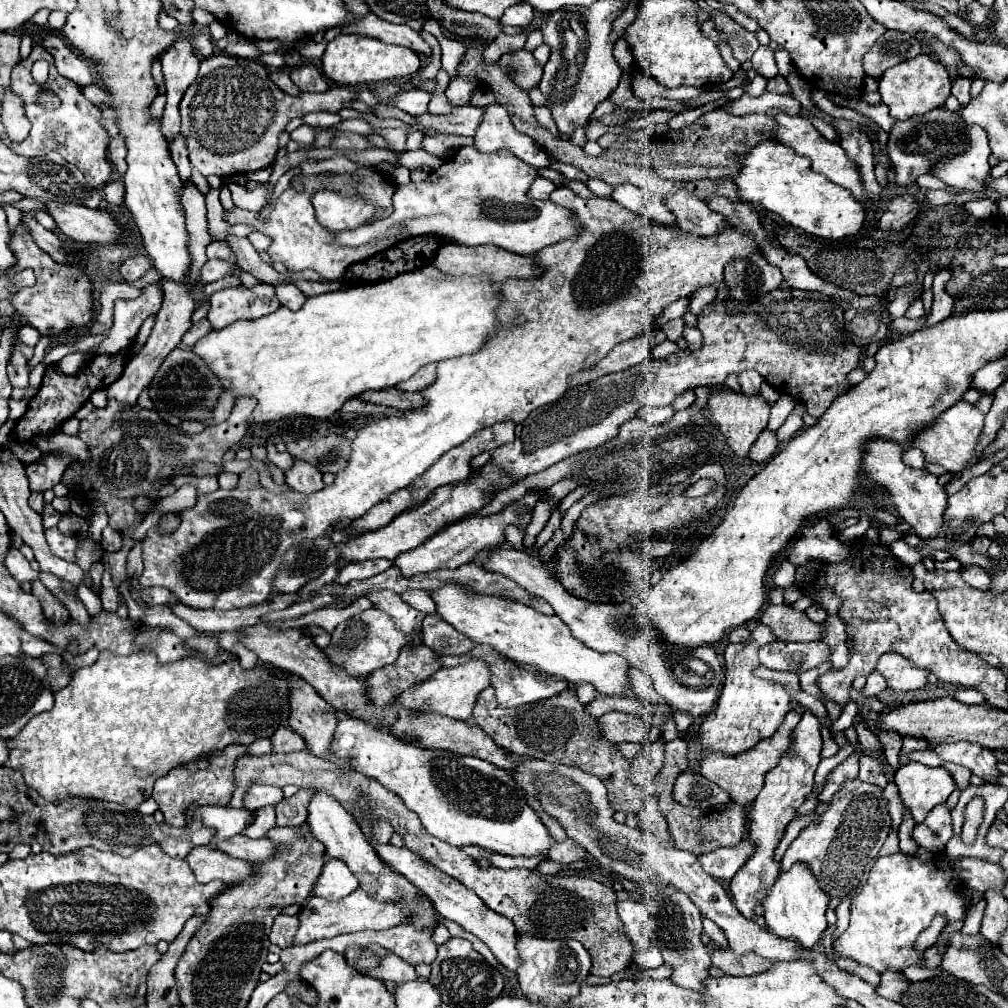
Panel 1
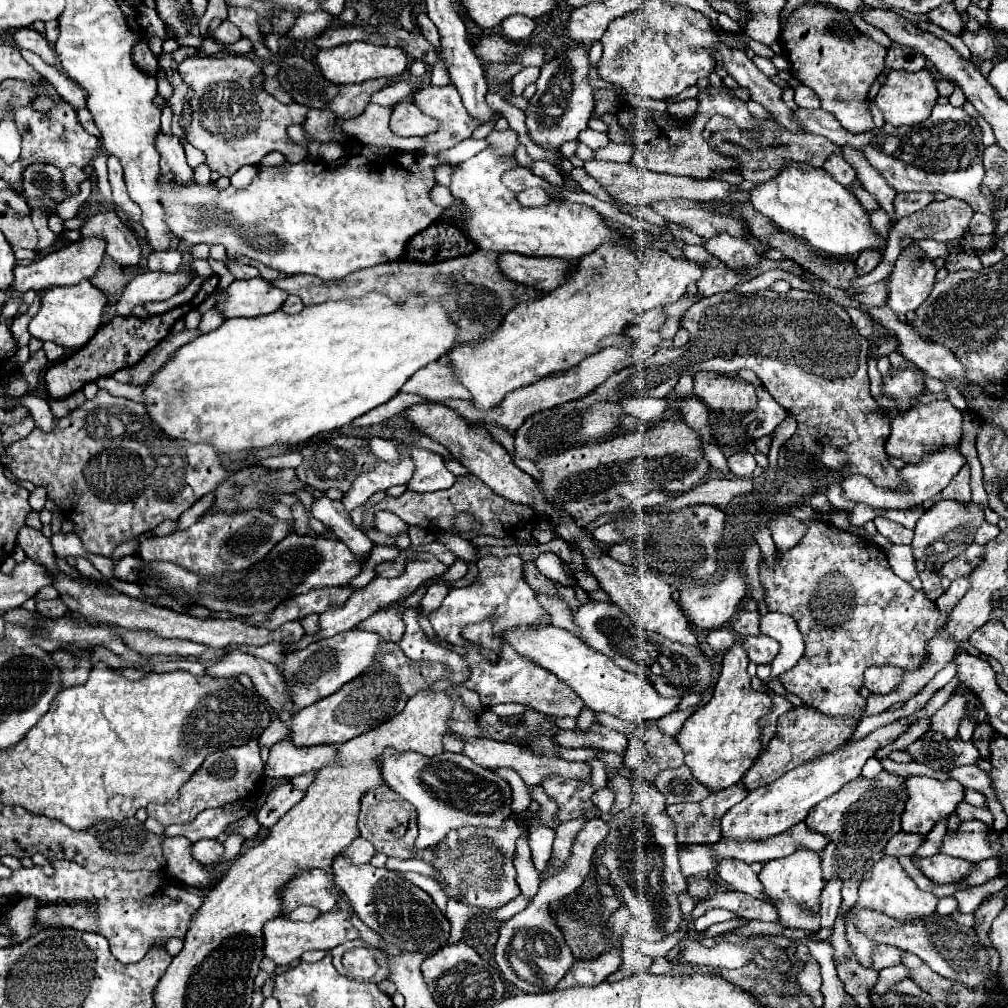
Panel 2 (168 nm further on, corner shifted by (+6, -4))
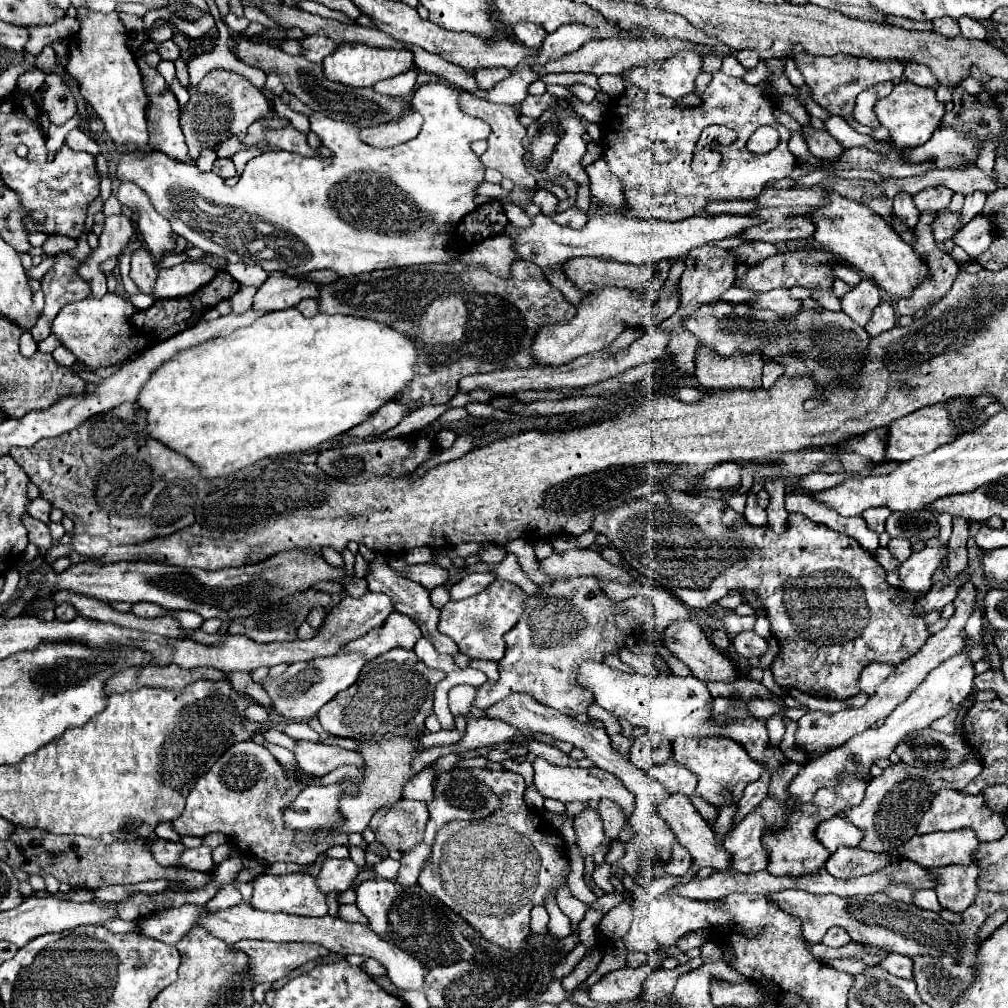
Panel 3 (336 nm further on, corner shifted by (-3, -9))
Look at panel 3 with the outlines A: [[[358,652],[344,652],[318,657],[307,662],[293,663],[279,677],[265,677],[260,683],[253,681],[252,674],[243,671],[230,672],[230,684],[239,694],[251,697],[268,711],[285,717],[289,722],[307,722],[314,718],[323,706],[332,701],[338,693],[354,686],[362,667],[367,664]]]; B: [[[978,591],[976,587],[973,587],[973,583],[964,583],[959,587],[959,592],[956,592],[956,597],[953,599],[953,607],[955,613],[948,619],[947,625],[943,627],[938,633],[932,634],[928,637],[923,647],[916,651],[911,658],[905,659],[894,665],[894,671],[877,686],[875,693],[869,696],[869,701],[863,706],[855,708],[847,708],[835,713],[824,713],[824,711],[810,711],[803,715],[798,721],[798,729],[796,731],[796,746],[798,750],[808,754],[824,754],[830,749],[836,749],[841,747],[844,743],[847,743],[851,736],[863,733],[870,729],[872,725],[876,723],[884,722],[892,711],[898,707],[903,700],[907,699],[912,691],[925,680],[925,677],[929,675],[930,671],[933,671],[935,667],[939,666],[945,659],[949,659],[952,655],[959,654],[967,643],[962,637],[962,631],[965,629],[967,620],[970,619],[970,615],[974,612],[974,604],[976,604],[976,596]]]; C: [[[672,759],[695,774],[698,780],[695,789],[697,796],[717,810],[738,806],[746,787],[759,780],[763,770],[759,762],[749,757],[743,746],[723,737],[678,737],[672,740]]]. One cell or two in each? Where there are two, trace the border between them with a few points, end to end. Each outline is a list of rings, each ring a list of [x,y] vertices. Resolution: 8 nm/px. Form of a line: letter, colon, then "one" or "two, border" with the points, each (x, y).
A: two, border (260, 683), (269, 699), (270, 710)
B: one
C: one

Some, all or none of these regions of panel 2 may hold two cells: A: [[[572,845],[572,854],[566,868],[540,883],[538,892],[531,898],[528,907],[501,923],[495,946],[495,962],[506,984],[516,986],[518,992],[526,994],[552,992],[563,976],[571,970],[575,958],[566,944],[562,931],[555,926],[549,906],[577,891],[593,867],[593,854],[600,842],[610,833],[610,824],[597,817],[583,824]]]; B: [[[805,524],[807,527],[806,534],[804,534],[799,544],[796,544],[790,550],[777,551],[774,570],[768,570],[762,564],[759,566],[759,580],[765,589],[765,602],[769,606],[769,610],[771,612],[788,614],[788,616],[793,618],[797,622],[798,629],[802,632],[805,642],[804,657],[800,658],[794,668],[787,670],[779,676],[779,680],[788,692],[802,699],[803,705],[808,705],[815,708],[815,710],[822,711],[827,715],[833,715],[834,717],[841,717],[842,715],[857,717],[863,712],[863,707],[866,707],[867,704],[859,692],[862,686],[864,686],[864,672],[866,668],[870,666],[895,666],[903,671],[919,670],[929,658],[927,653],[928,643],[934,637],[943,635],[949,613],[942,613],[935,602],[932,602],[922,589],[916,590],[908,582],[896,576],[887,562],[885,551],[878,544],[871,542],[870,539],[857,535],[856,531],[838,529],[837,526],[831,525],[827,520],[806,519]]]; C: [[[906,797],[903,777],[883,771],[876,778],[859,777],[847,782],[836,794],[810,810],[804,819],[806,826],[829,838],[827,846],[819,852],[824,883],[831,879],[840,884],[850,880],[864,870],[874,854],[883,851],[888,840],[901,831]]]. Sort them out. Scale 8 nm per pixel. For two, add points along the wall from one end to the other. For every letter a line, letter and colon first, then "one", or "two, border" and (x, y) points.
A: one
B: one
C: one

